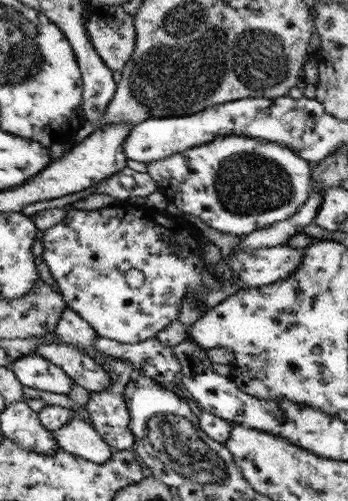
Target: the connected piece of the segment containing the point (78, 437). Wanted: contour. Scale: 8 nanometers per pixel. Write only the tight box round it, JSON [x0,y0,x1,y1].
[51,409,112,464]

